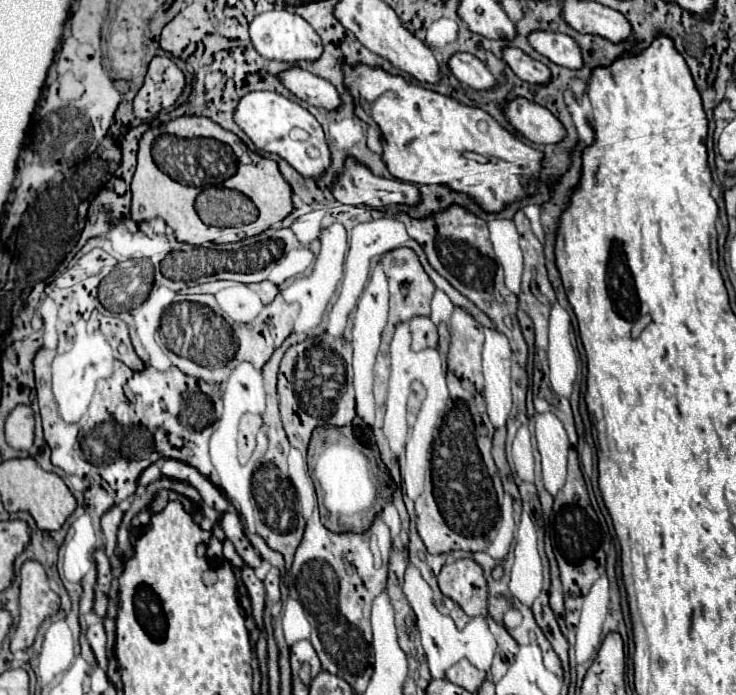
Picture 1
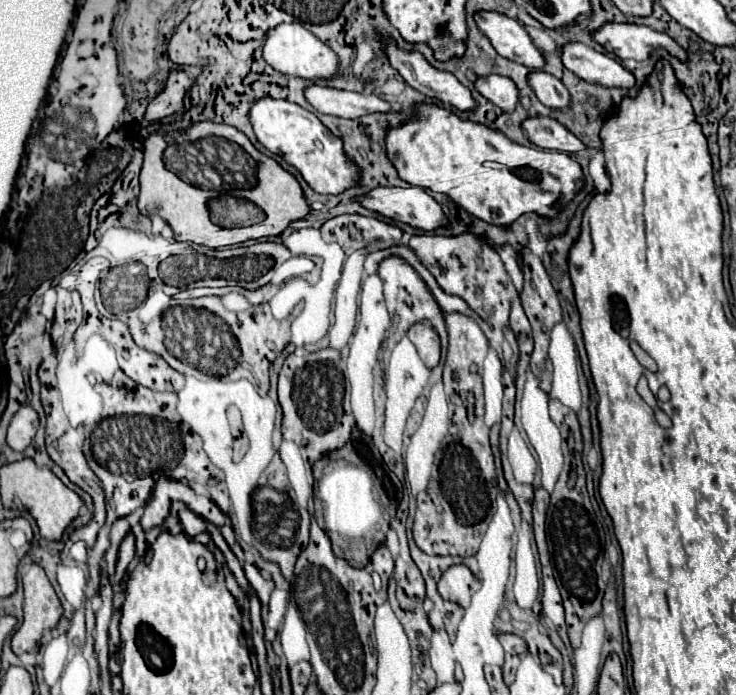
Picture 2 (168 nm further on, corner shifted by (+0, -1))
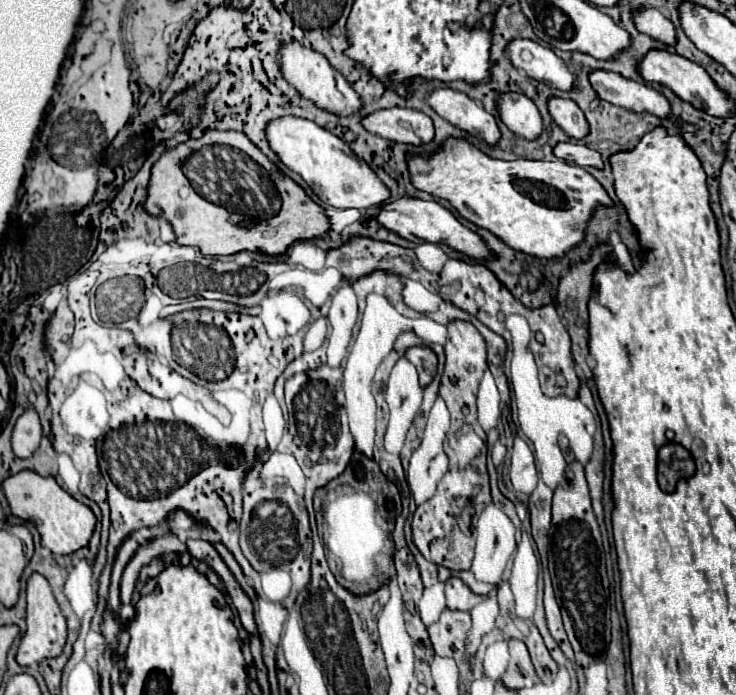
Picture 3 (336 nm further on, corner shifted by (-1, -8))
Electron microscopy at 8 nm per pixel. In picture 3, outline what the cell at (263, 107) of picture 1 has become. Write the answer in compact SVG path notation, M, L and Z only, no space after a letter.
M282 116L270 120L266 126L266 140L276 156L294 172L298 172L304 182L312 188L312 192L334 208L370 208L382 204L390 198L388 188L380 182L380 178L370 170L364 160L350 150L350 146L334 136L332 132L320 128L316 122L298 118L298 116Z

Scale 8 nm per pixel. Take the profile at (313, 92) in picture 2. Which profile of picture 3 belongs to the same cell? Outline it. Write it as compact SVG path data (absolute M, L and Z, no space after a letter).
M412 108L376 110L362 118L362 126L386 140L404 144L422 144L434 138L432 120L420 110Z

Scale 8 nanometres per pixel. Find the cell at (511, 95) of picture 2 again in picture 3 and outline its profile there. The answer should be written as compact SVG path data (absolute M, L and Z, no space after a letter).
M504 92L496 100L502 122L518 136L534 140L542 132L542 118L536 104L518 92Z

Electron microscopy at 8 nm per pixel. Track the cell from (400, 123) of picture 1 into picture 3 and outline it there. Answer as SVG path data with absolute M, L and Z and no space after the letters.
M446 138L444 144L432 152L430 156L422 158L420 154L406 154L408 172L412 186L432 194L434 198L448 200L452 208L460 212L462 218L468 222L490 230L500 240L504 240L510 248L518 252L526 252L538 258L560 258L566 250L578 244L584 236L584 228L590 220L592 210L598 204L610 206L612 200L606 190L598 184L598 180L588 174L584 168L570 166L564 160L498 160L486 156L474 144L464 138Z

